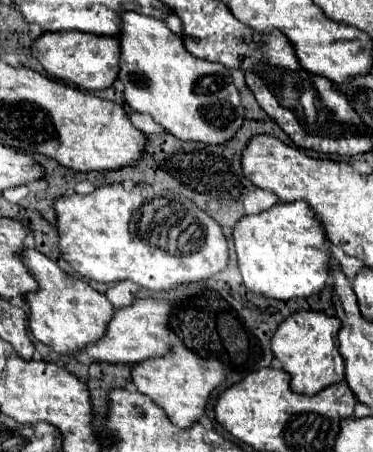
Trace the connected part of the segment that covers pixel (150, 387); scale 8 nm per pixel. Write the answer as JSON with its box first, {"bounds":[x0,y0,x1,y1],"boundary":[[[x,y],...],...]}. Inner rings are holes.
{"bounds":[132,347,226,427],"boundary":[[[170,347],[170,351],[164,357],[152,357],[148,361],[142,361],[132,367],[132,383],[134,387],[148,395],[160,409],[166,413],[166,417],[178,425],[178,427],[190,427],[198,417],[204,413],[208,395],[214,387],[218,387],[224,381],[226,373],[216,359],[202,359],[188,351],[186,347]]]}

